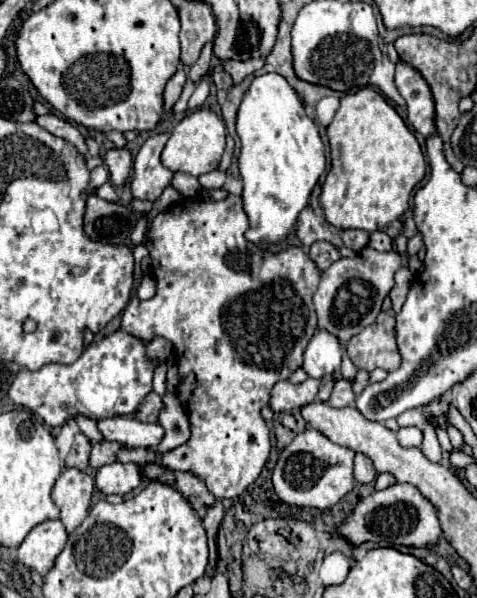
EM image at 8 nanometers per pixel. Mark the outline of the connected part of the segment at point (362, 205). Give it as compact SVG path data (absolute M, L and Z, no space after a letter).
M370 86L340 100L336 118L326 134L330 140L330 170L320 194L326 220L338 230L386 230L390 222L408 210L410 196L426 172L414 134L398 112Z

